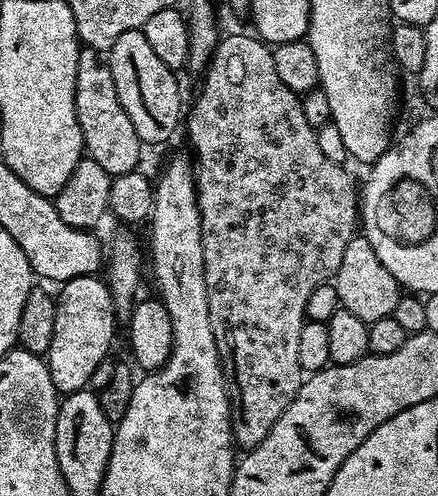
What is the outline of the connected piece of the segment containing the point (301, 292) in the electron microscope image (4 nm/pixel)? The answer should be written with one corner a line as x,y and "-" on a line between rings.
248,34
248,36
227,36
224,35
219,43
215,46
215,53
211,55
211,62
207,65
202,73
203,85
199,88
199,93
195,96
195,101
191,104
191,113
186,113
185,128
187,124
187,132
191,135
191,144
195,147
193,151
193,163
195,170
195,189
197,190
197,198
199,199
199,213
201,214
201,246
203,247
203,257
205,258
205,290
209,294
209,318
213,322
213,334
217,342
217,350
219,351
219,361
223,364
223,375
228,385
233,386
234,395
237,397
237,410
231,413
231,435
238,447
243,450
250,450
255,445
261,443
265,438
265,434
269,434
269,430
273,430
273,422
277,422
277,418
281,418
281,414
285,414
285,410
289,406
289,402
293,402
293,398
297,394
297,390
303,384
305,373
301,362
297,362
297,350
299,349
301,326
307,320
307,303
309,302
309,294
313,294
313,290
317,290
317,286
334,281
337,270
341,266
341,258
345,254
345,246
349,246
352,236
357,232
357,217
361,212
361,200
357,195
357,184
351,181
351,176
346,171
344,165
337,162
329,162
329,158
325,158
325,154
321,151
321,146
317,146
317,130
313,126
309,126
309,122
305,122
305,110
303,109
303,101
293,90
289,90
289,86
285,86
285,82
281,82
277,70
273,67
273,54
271,48
264,44
258,36

